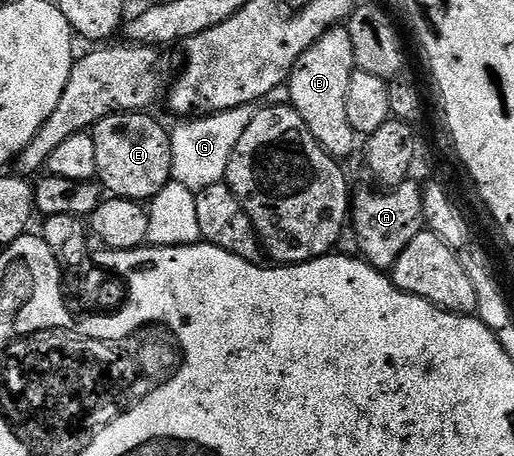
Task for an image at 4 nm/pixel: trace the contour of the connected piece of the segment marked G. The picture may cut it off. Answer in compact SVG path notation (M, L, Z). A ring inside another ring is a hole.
M242 105L229 111L180 120L180 125L170 130L171 180L196 191L220 184L226 178L233 147L237 147L241 135L245 135L245 127L249 127L256 112L255 105Z

